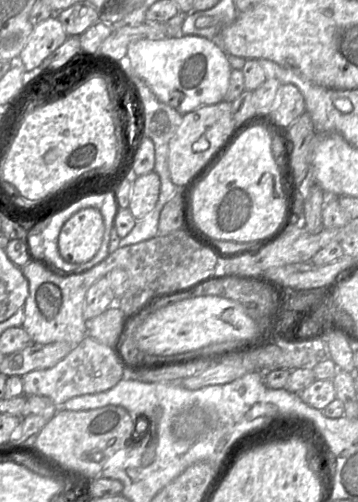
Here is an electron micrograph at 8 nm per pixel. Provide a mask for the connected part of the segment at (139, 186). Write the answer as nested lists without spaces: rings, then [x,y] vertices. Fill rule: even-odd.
[[[152,171],[136,177],[128,207],[135,219],[143,218],[155,207],[159,193],[160,178],[156,172]]]

